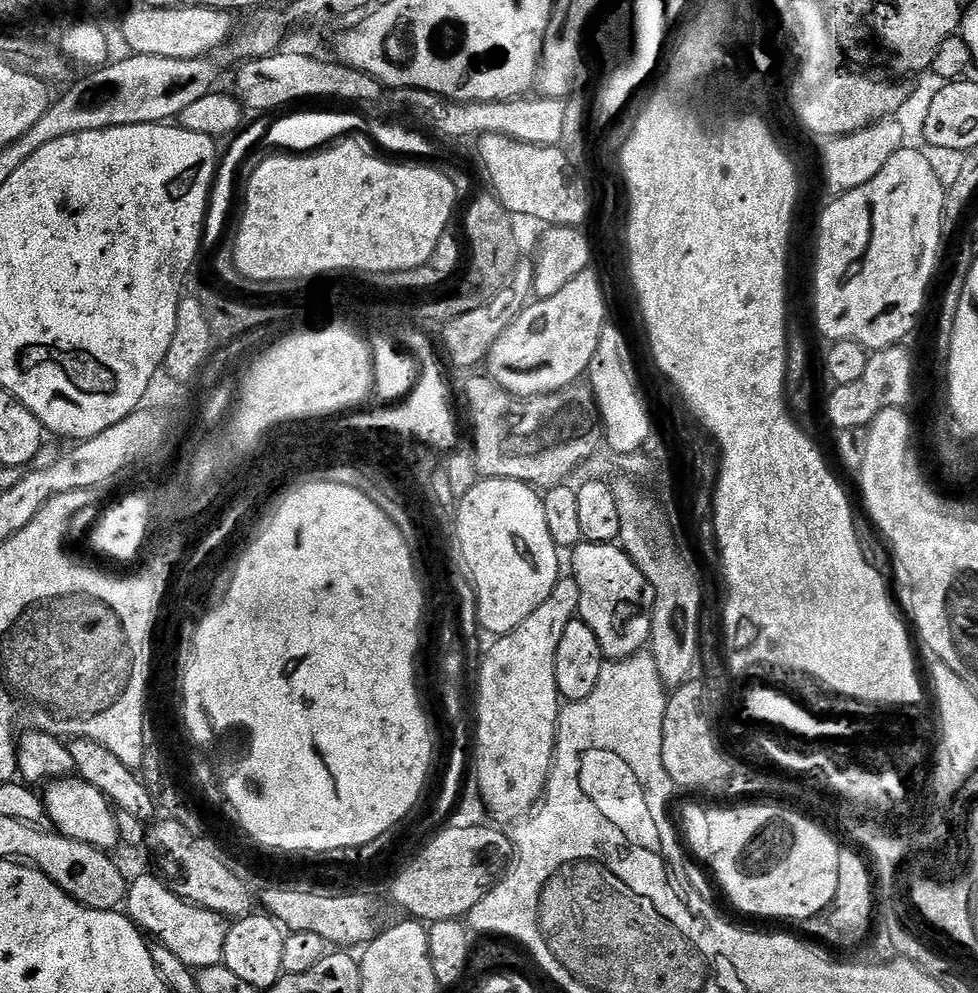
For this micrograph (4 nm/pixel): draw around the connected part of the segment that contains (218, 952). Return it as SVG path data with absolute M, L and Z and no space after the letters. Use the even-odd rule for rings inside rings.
M159 875L140 876L126 888L126 915L141 932L153 941L174 950L193 970L211 970L223 965L229 921L214 910L199 908L171 891Z

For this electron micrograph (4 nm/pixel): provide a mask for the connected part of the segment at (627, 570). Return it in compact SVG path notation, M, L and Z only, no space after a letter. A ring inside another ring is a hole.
M580 542L572 552L571 579L578 582L579 619L594 632L608 660L635 656L649 643L652 598L648 581L619 543Z

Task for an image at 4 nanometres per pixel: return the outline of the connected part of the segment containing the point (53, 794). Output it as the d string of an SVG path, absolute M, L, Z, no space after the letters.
M76 774L49 780L43 789L42 799L50 824L52 820L51 827L61 836L68 836L71 840L77 840L101 850L121 847L113 803L101 790L89 782L81 780Z

